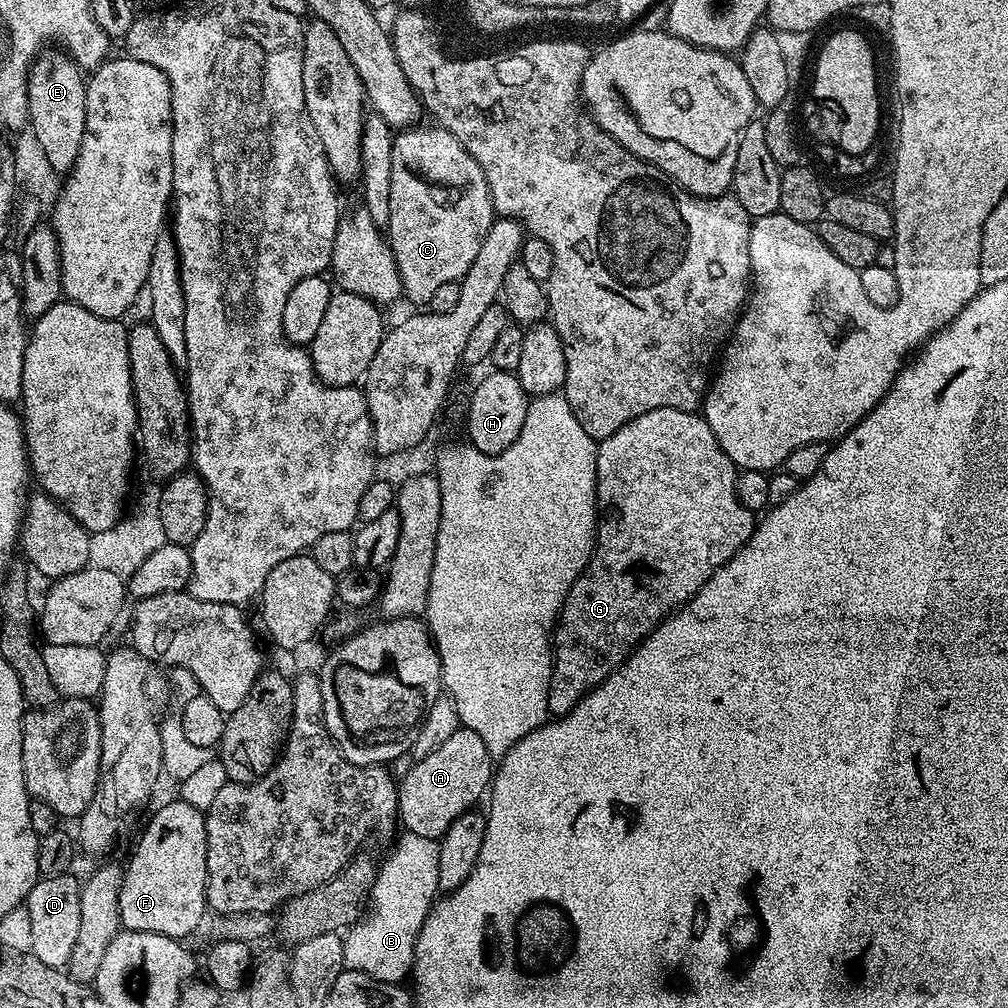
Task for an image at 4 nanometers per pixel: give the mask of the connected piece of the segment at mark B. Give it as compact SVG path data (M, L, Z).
M403 831L386 862L381 863L376 880L370 888L369 904L361 919L347 929L344 941L344 966L378 978L384 984L400 984L409 979L412 962L416 959L416 940L432 909L437 894L439 841L413 832Z

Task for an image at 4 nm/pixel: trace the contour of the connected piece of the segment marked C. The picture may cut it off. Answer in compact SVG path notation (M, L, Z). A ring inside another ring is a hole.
M409 126L395 133L392 141L393 168L390 170L390 220L386 239L392 248L394 262L398 266L400 281L404 287L402 296L412 304L426 306L431 296L446 282L464 279L470 262L478 254L481 239L490 230L494 213L490 190L486 178L470 158L470 154L450 134L450 130L439 126Z

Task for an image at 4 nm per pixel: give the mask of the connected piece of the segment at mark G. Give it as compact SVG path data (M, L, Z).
M659 408L650 410L622 426L622 430L614 430L610 438L599 441L596 449L596 512L592 516L592 525L596 527L596 546L592 559L584 567L584 573L574 582L574 586L568 591L568 596L560 607L560 615L554 629L554 659L552 661L552 685L548 691L548 711L553 717L565 716L579 702L587 692L592 691L619 668L632 649L640 641L646 639L649 634L662 623L665 618L671 616L673 611L685 604L704 583L717 572L720 567L731 558L732 555L743 546L756 529L758 523L754 513L742 506L742 502L736 496L736 478L738 469L718 446L714 438L714 430L705 422L703 415L686 410L674 410L673 408Z

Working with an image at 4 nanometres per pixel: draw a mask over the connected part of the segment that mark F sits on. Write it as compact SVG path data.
M173 798L149 818L126 863L120 887L120 923L130 932L185 938L204 920L207 885L204 812Z

